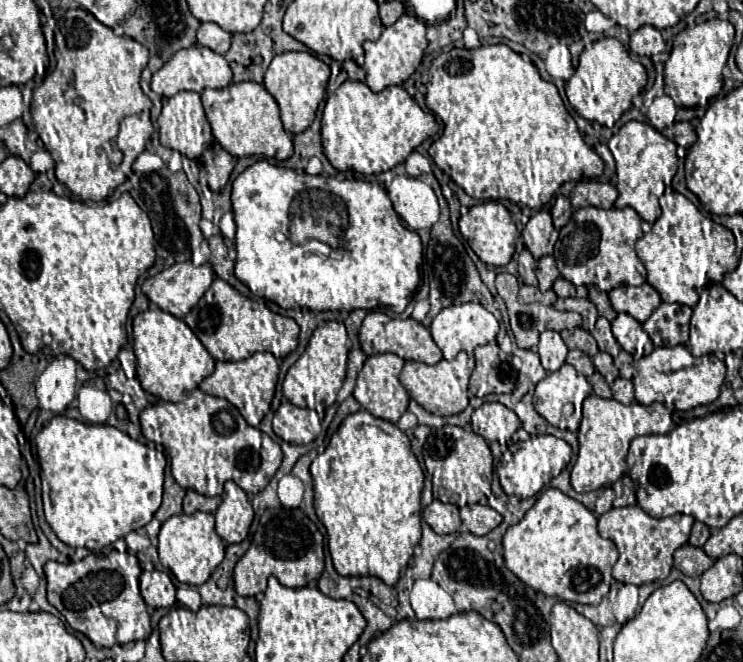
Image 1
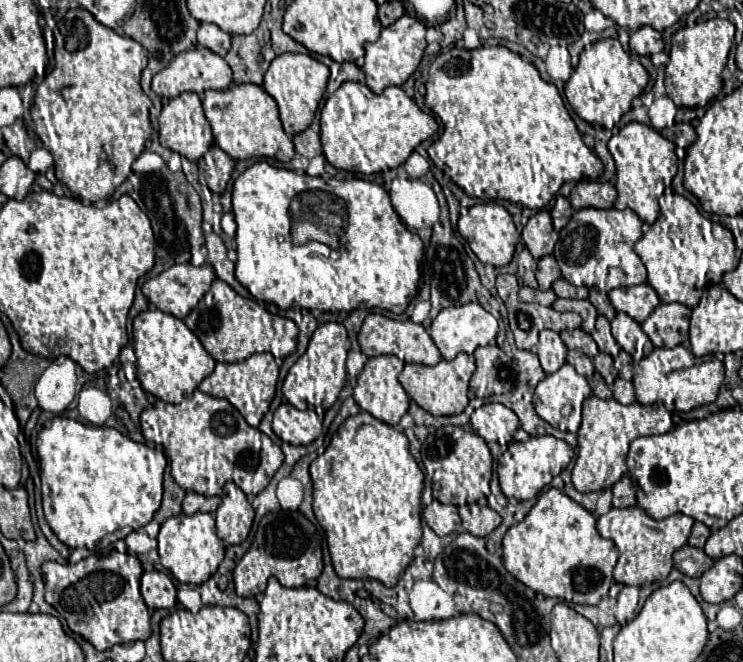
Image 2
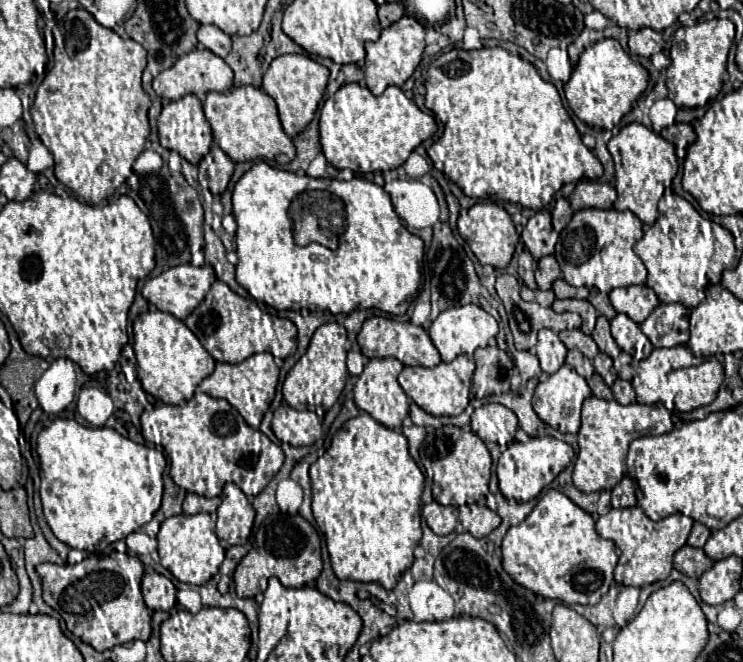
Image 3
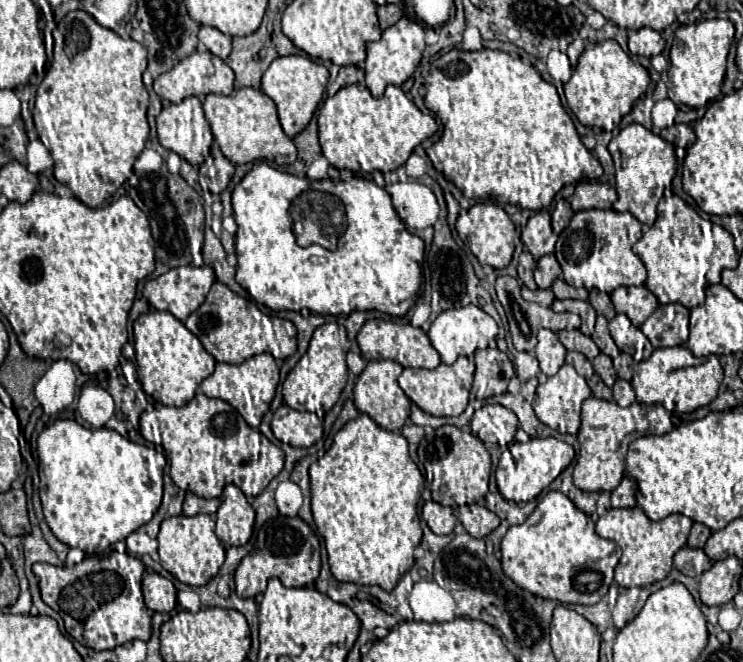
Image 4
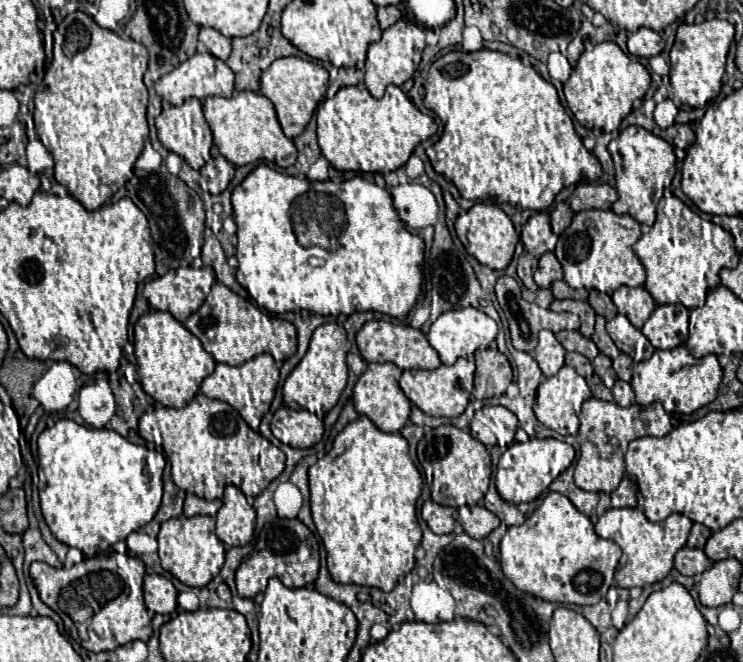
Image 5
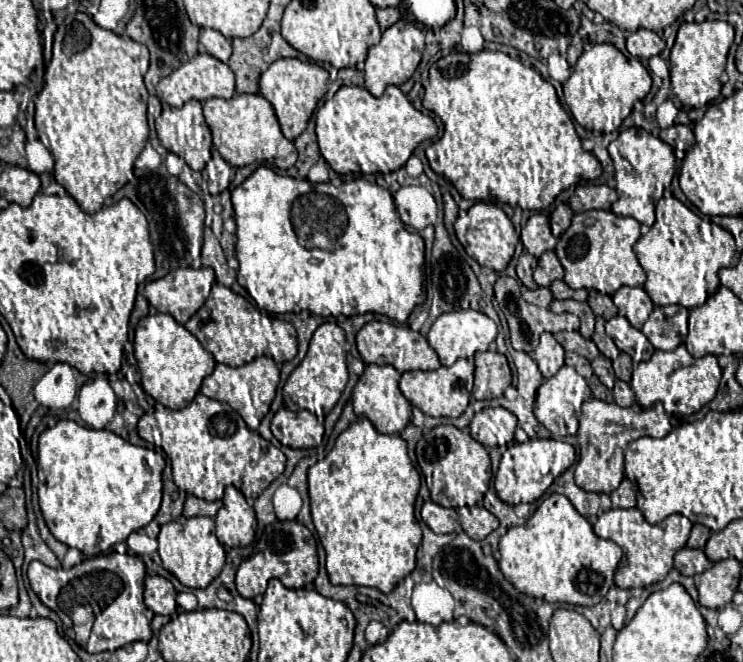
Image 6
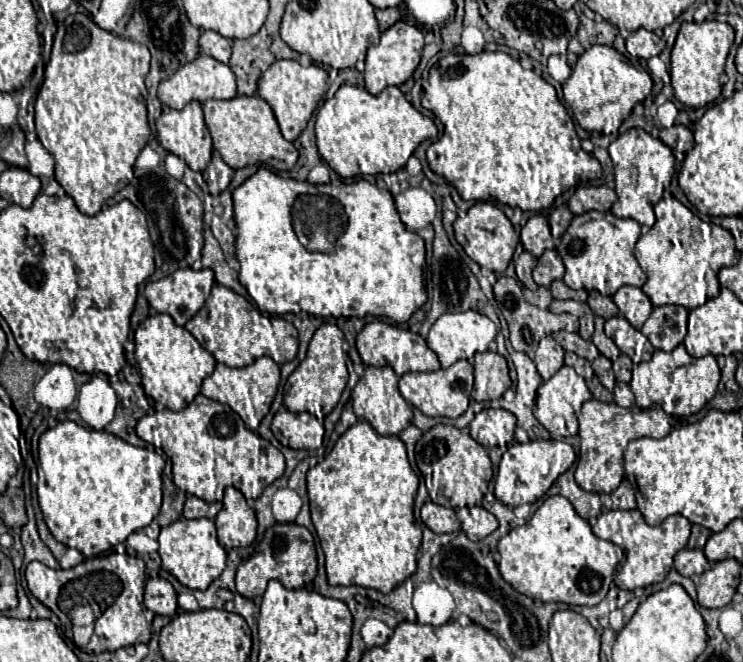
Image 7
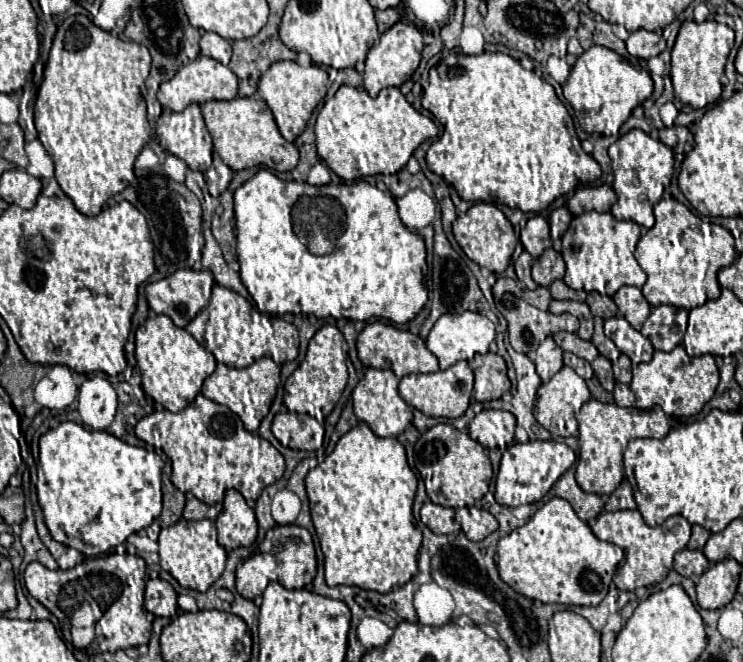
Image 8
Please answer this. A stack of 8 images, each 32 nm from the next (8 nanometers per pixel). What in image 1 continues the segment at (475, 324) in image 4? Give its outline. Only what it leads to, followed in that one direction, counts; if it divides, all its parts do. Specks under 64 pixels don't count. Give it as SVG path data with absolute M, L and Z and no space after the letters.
M466 302L466 304L442 308L440 314L430 324L432 338L438 344L438 348L442 350L442 354L444 354L446 360L452 360L460 350L466 350L468 354L472 354L476 346L492 342L496 338L498 330L500 330L500 326L498 326L498 320L494 318L494 314L488 312L478 302Z

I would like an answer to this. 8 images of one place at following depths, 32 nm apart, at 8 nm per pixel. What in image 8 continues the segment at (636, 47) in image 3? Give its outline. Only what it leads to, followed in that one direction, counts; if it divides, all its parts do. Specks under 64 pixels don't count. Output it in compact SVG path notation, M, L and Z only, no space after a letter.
M636 30L636 32L630 32L630 36L626 40L626 48L632 56L648 60L652 56L658 56L666 48L666 40L662 36L658 36L656 32Z

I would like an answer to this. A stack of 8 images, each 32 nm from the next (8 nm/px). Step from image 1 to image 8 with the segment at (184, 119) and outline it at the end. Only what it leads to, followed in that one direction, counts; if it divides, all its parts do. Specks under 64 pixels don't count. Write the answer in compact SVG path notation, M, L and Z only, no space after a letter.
M190 104L182 112L164 110L162 116L156 122L156 134L158 134L160 146L166 152L184 160L190 170L206 172L210 168L210 164L212 164L212 138L210 138L210 132L208 132L206 124L204 124L202 110L200 110L198 104Z

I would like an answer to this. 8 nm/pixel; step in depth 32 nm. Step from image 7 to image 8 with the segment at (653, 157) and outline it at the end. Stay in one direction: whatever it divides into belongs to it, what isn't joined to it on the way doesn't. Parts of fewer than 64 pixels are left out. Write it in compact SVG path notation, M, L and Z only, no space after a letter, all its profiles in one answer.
M630 130L620 136L610 148L608 154L612 158L614 170L614 192L618 194L618 202L612 206L612 214L618 220L634 220L640 226L652 228L654 226L654 204L662 198L662 192L671 183L674 174L674 154L672 150L654 140L644 130Z

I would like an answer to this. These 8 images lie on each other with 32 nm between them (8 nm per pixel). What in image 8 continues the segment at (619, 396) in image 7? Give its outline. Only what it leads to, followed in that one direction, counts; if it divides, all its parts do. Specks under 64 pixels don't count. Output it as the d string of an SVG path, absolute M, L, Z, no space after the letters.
M616 382L616 388L614 388L614 400L616 400L618 406L634 406L634 392L630 390L628 384Z

